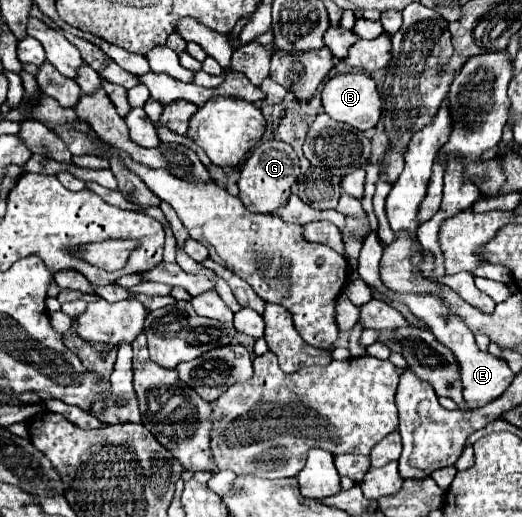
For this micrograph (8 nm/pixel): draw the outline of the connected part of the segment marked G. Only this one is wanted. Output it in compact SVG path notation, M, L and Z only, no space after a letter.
M264 141L260 143L252 155L244 161L240 169L240 199L248 211L254 213L274 213L278 207L286 205L290 197L290 187L296 183L300 175L300 165L298 165L298 155L296 151L282 141Z

